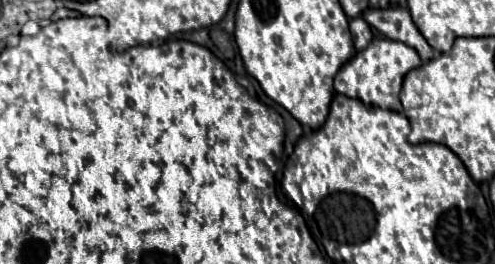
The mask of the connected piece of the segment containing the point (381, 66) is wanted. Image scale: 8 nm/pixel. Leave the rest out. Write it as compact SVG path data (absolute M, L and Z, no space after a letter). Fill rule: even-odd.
M376 37L364 51L358 51L356 57L352 57L334 77L334 91L352 99L360 99L364 105L374 105L382 109L390 109L396 113L402 113L402 105L398 99L402 79L408 71L420 67L422 61L416 53L416 49L386 39L386 37Z

